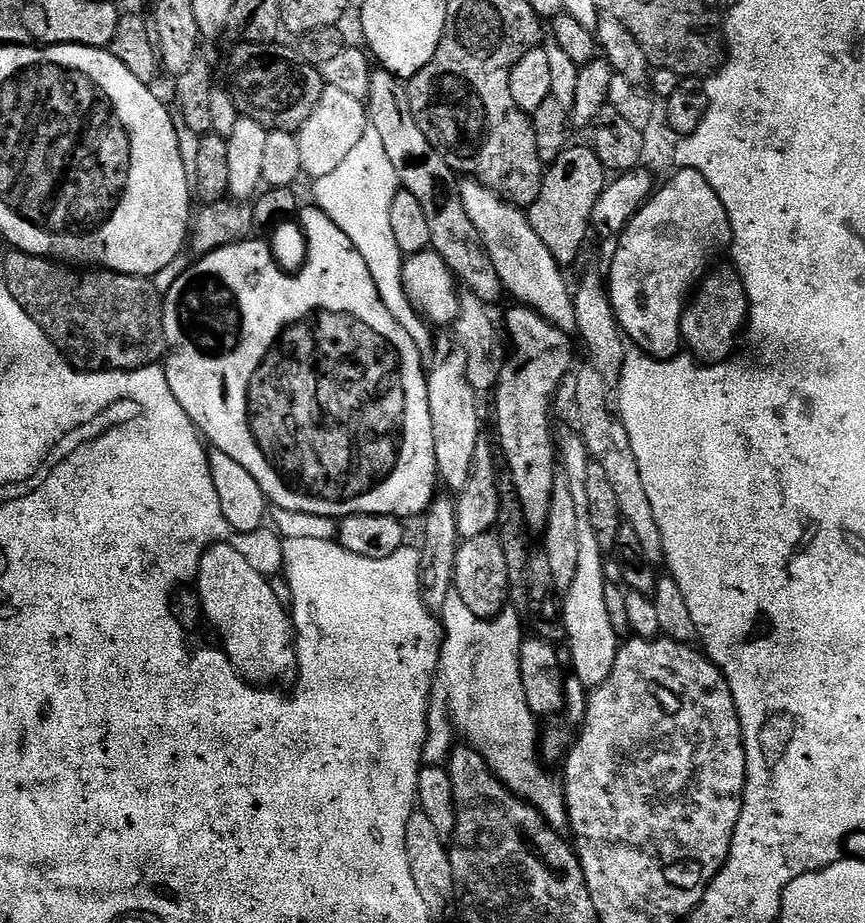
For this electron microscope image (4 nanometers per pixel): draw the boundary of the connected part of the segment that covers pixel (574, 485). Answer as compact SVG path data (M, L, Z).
M579 431L564 432L561 436L559 433L558 456L562 461L563 475L564 472L568 475L566 483L578 513L578 572L574 574L574 582L570 582L570 586L562 596L564 635L573 659L570 667L571 675L578 682L582 682L586 690L591 690L602 686L602 682L610 678L610 670L614 670L614 658L618 654L622 640L614 634L614 629L610 626L609 611L606 610L605 553L598 546L598 538L594 538L594 530L590 526L590 514L586 510L586 470L590 457Z

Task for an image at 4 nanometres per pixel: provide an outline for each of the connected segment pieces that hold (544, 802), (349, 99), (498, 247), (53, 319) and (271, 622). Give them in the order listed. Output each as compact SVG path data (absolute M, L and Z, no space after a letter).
M456 591L446 594L446 602L442 609L442 643L440 645L440 667L436 669L436 678L432 682L432 703L428 709L426 735L422 760L428 766L440 766L447 761L453 747L452 724L465 736L467 743L492 767L501 782L515 796L525 800L538 809L540 815L555 830L568 828L568 807L564 804L564 790L559 779L556 780L543 768L538 755L538 717L526 706L526 694L522 690L520 674L520 645L526 633L520 629L521 613L512 606L490 620L478 618L462 602Z
M325 87L322 98L310 114L310 118L300 127L296 136L298 154L302 154L303 175L319 178L338 170L342 162L354 150L354 145L362 139L362 134L370 127L365 101L346 94L337 88Z
M461 179L458 189L462 210L466 210L466 218L470 218L470 222L474 224L474 230L479 234L480 242L484 245L490 262L494 262L494 270L498 270L498 278L504 284L505 293L509 297L512 295L516 299L513 301L519 302L523 307L534 309L538 315L549 320L554 327L560 328L564 333L575 333L576 315L572 301L573 289L571 287L568 289L568 284L564 281L563 274L560 273L563 272L561 264L556 261L554 254L550 254L550 250L546 250L542 238L534 234L534 226L530 226L527 215L517 205L509 204L498 193L474 179Z
M8 250L5 254L2 275L18 306L38 322L41 333L73 368L86 372L133 372L151 364L160 364L165 359L164 305L161 293L151 279L127 276L125 272L77 270L42 256L15 250Z
M231 543L214 544L202 554L200 570L196 573L194 587L200 591L200 604L204 607L204 616L216 627L220 635L222 651L228 655L228 661L240 673L243 679L253 686L276 686L279 680L291 677L296 671L296 641L292 617L289 609L280 601L278 593L272 589L273 581L259 568L250 566L242 554Z

